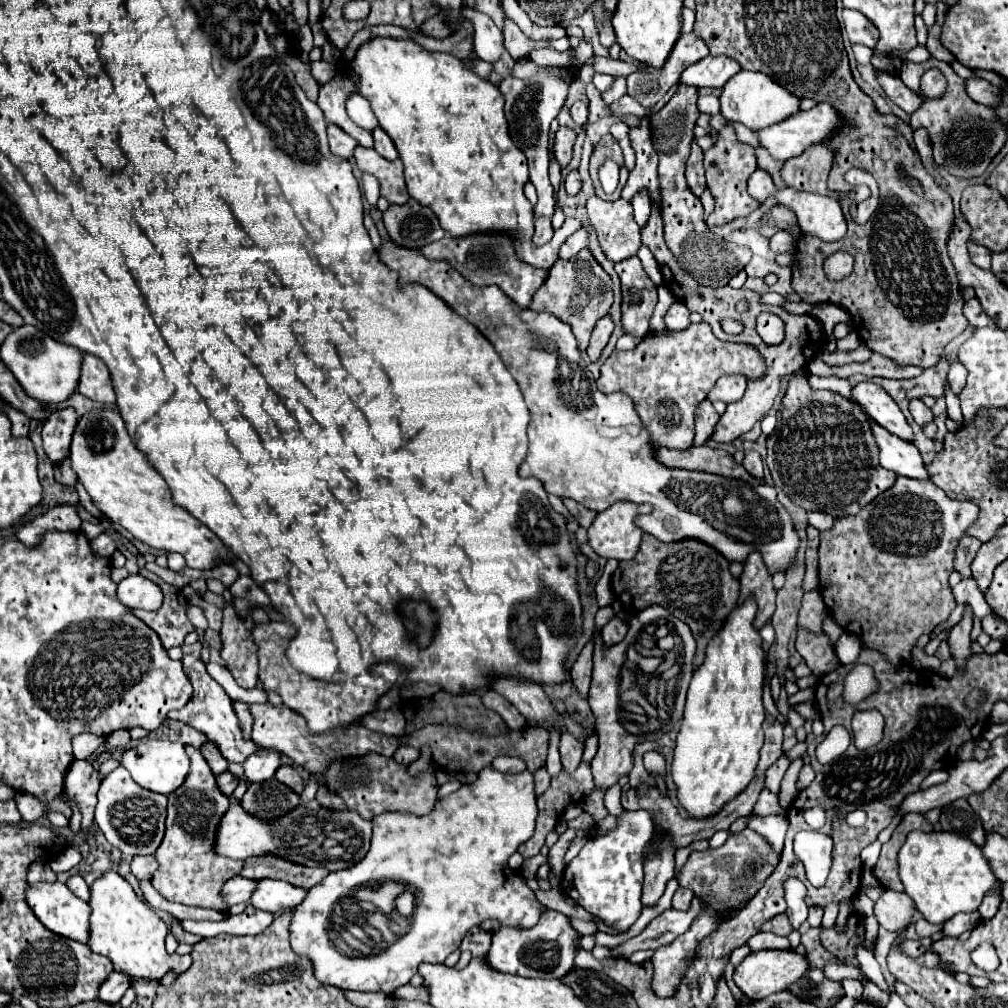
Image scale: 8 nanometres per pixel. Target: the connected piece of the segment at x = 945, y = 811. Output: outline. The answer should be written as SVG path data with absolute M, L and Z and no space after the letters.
M957 799L955 803L945 805L941 809L939 829L967 837L979 847L985 841L985 829L981 825L981 819L975 815L975 811L967 803L967 799Z

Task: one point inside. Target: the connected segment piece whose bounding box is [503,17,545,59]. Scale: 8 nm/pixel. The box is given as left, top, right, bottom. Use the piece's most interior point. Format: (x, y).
(517, 44)

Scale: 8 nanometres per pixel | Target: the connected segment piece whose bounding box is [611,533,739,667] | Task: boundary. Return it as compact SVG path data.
M649 533L643 535L639 553L631 561L623 561L619 565L611 577L611 585L615 597L623 599L627 611L637 613L653 603L659 603L687 623L697 639L697 655L693 667L703 661L705 645L739 599L739 581L731 575L729 561L717 549L701 543L699 539L661 543Z

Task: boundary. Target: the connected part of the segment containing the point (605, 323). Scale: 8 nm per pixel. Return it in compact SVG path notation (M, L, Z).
M605 315L603 319L597 321L597 325L595 325L595 329L593 329L591 343L589 343L589 347L587 347L589 361L597 361L597 359L599 359L599 355L601 355L603 347L607 345L611 333L613 333L613 321L611 321L609 315Z

